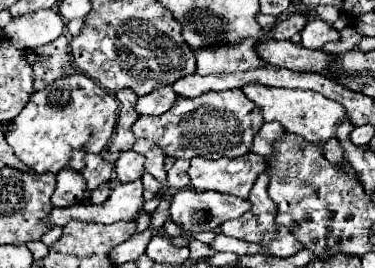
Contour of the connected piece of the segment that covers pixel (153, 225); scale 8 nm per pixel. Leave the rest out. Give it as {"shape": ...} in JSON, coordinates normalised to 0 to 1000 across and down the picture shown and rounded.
{"shape":[[[432,735],[427,743],[424,769],[419,784],[403,799],[403,821],[397,847],[408,858],[421,854],[421,847],[432,847],[437,836],[437,825],[453,810],[451,795],[453,757]]]}

